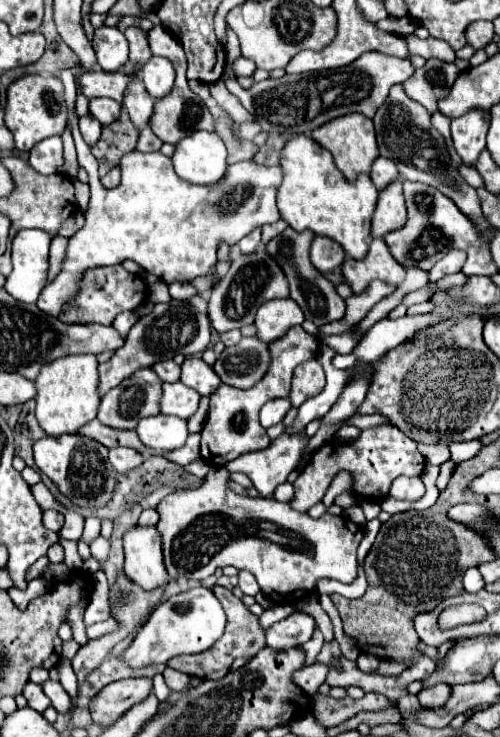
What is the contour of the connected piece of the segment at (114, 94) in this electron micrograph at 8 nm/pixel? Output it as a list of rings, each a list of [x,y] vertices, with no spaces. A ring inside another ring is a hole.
[[[83,72],[81,76],[81,86],[83,94],[87,98],[97,98],[97,96],[107,96],[123,104],[127,86],[129,86],[129,74],[127,72]]]

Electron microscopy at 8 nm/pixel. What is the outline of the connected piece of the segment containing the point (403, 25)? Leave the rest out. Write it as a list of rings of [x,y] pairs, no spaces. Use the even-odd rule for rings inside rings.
[[[405,16],[398,20],[391,20],[389,18],[380,20],[376,23],[376,26],[384,31],[397,33],[402,36],[408,36],[416,30],[418,24],[413,22],[413,20],[411,20],[408,16]]]

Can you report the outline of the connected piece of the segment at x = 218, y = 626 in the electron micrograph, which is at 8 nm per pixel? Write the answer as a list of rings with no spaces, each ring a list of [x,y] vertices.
[[[197,586],[183,594],[171,596],[167,602],[159,604],[143,628],[137,632],[131,646],[125,650],[125,660],[133,668],[141,668],[153,662],[169,662],[173,656],[179,654],[195,654],[211,648],[225,630],[225,612],[221,602],[215,594],[205,588]]]

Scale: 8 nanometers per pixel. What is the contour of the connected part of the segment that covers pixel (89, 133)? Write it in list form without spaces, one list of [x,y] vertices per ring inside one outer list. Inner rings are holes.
[[[85,116],[79,120],[79,130],[83,134],[83,140],[89,144],[89,146],[95,146],[95,142],[99,140],[101,136],[101,124],[93,118],[93,116]]]

